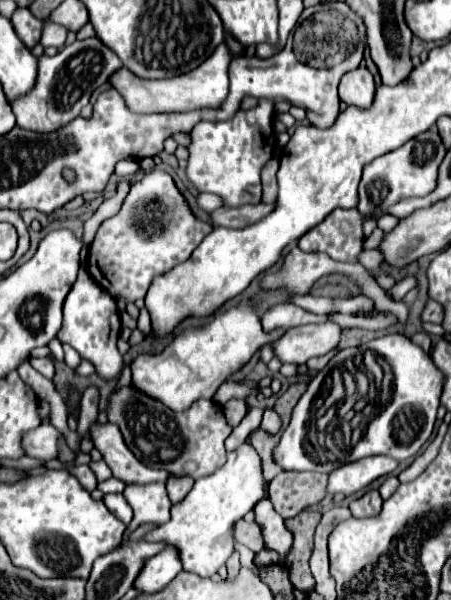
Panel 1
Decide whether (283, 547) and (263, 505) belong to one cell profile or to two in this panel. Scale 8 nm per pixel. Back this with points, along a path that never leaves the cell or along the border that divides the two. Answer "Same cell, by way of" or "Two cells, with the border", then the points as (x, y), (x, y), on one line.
Same cell, by way of (269, 527)

